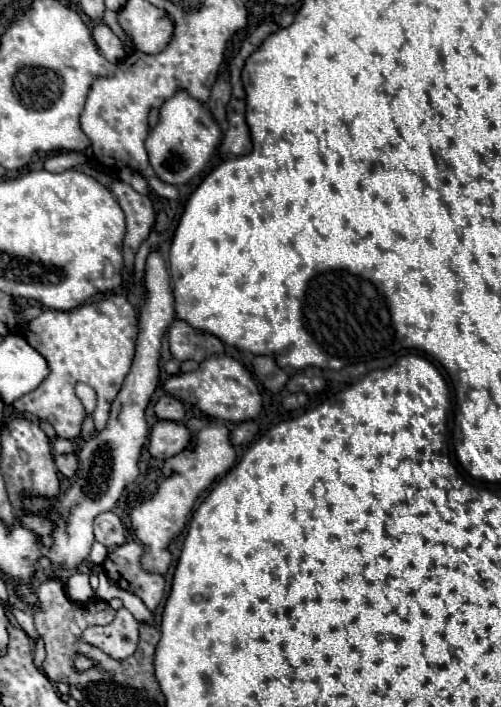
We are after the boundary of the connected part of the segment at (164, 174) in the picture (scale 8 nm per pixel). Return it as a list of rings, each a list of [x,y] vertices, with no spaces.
[[[179,91],[163,103],[159,123],[149,133],[145,147],[149,153],[149,163],[157,177],[169,185],[183,185],[189,183],[191,177],[195,177],[209,163],[219,141],[221,129],[209,115],[209,111],[185,91]]]

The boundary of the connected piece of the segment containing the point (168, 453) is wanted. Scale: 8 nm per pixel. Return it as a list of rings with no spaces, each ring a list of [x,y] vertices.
[[[157,421],[149,433],[147,451],[153,459],[169,459],[189,445],[191,433],[185,425],[175,421]]]

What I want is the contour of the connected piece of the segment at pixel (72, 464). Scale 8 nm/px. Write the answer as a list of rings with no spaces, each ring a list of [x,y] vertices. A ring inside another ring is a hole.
[[[55,455],[55,465],[65,477],[73,477],[77,471],[77,455]]]

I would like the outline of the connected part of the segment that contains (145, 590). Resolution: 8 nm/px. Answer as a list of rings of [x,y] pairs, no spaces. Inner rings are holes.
[[[127,541],[111,549],[103,561],[103,573],[115,583],[115,573],[119,577],[119,587],[137,595],[149,611],[155,611],[163,599],[165,579],[161,575],[149,575],[141,569],[139,557],[143,553],[141,543]]]

